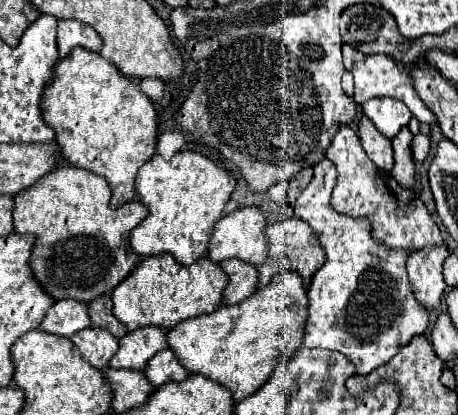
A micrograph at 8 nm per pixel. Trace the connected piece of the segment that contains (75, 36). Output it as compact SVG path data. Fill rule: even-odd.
M68 18L58 20L58 52L60 52L60 58L68 56L68 52L74 46L82 46L86 50L100 52L102 40L94 28L90 28L88 24L84 24L80 20L68 20Z

